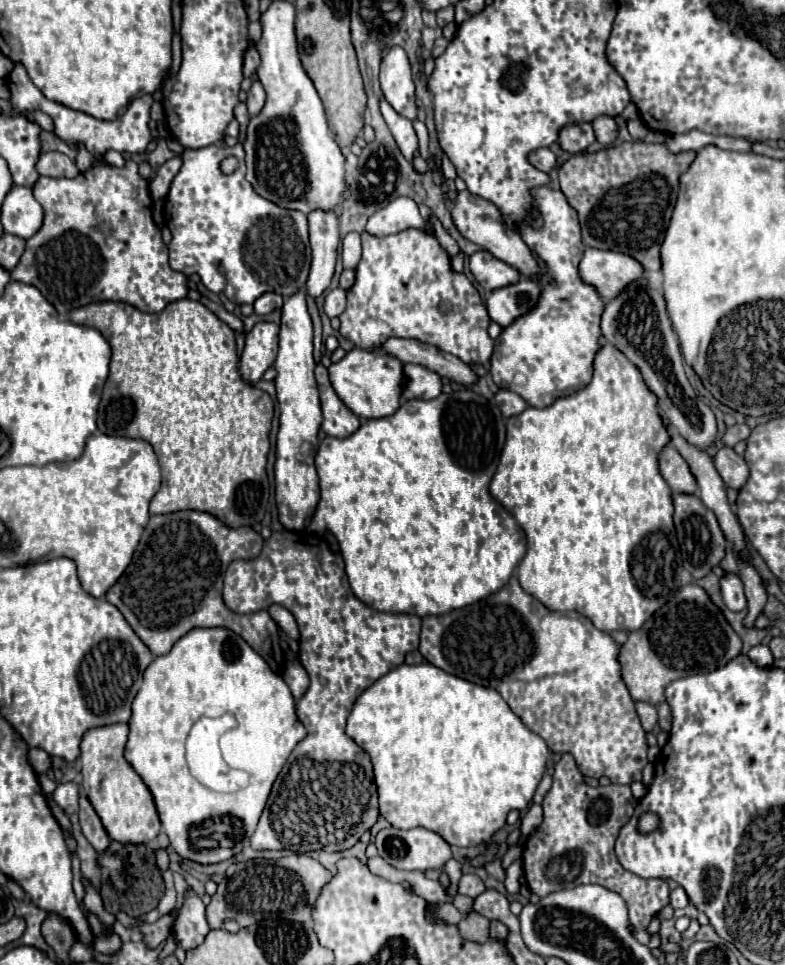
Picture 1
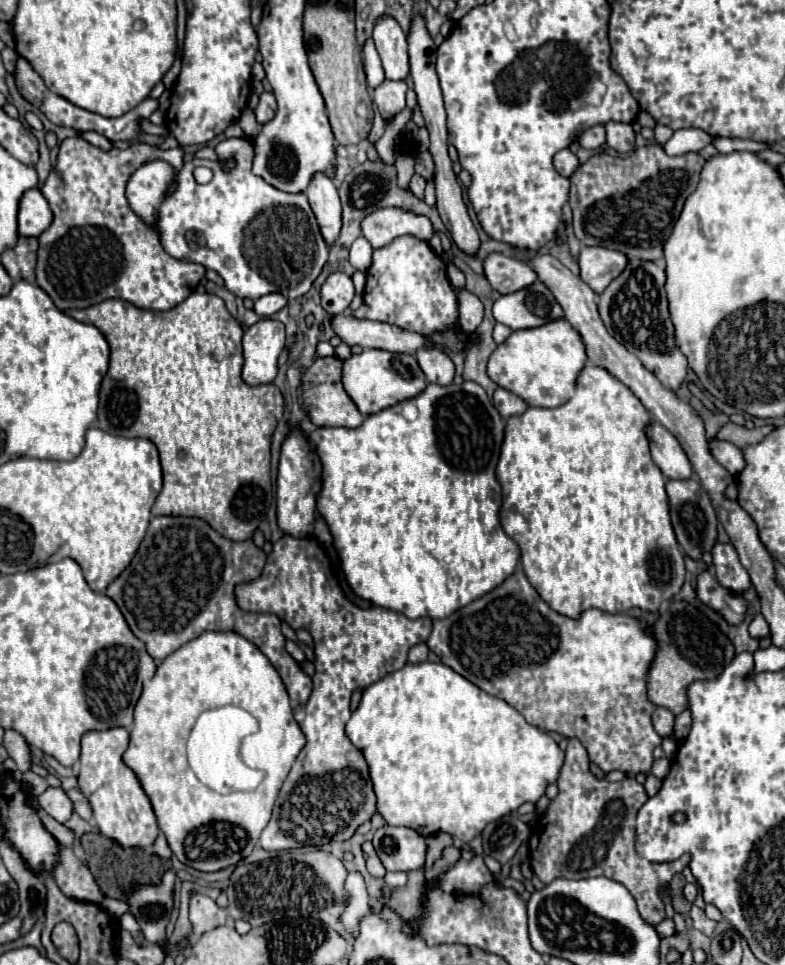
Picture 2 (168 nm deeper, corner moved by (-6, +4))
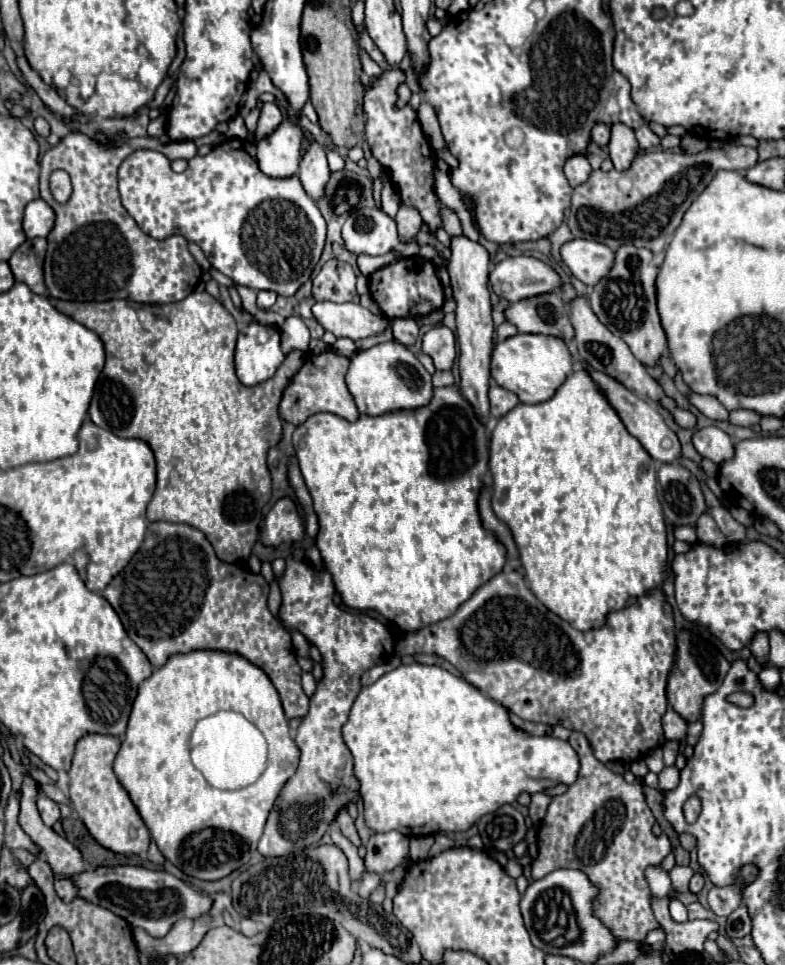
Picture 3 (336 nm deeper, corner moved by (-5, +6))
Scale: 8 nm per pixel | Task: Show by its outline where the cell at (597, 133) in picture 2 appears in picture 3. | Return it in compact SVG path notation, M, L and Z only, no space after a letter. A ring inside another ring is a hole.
M595 124L593 130L591 130L591 140L599 146L607 146L609 142L609 130L611 126L609 124Z

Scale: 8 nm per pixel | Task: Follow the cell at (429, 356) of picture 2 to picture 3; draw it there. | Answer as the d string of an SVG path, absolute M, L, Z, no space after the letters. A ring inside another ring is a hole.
M445 326L431 328L423 336L421 352L431 356L437 370L451 370L453 360L455 360L455 336L453 336L453 332Z

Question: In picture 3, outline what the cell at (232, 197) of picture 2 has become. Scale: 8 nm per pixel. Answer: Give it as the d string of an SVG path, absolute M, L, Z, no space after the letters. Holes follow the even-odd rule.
M231 138L231 140L225 140L223 144L215 146L207 156L195 156L189 160L189 166L185 172L177 174L171 170L171 162L167 156L163 156L161 152L155 152L155 150L135 150L119 168L119 192L121 192L121 202L125 206L125 210L131 214L131 218L139 224L139 228L153 236L155 240L165 240L173 234L181 234L185 236L187 240L195 242L203 254L207 256L207 260L211 262L213 268L217 268L219 272L223 272L225 276L229 276L235 284L239 286L247 286L247 288L253 288L253 290L273 290L277 292L279 296L291 296L295 294L311 276L313 268L317 266L319 258L321 258L321 252L323 252L323 246L325 246L325 232L327 232L327 226L325 226L325 218L321 216L317 204L313 204L313 200L309 200L309 196L305 194L301 182L297 176L289 178L289 180L273 180L269 176L265 176L255 158L249 154L249 152L255 152L255 144L249 142L249 140L239 140L239 138Z

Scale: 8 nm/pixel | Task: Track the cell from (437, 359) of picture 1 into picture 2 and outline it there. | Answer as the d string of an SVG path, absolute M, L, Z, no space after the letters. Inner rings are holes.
M352 314L332 316L330 326L336 332L336 336L350 346L360 344L362 348L380 348L380 350L402 352L402 354L412 354L418 348L430 346L430 342L422 334L414 334L384 322L360 320L354 318Z

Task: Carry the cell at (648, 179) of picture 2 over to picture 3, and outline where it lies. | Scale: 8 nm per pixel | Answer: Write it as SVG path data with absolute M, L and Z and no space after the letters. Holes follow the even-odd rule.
M725 144L719 150L707 148L697 154L657 150L637 156L627 170L593 170L589 180L573 190L573 204L567 218L569 230L575 238L595 240L613 250L631 244L659 254L669 244L691 202L717 170L749 170L757 162L759 154L755 148Z

